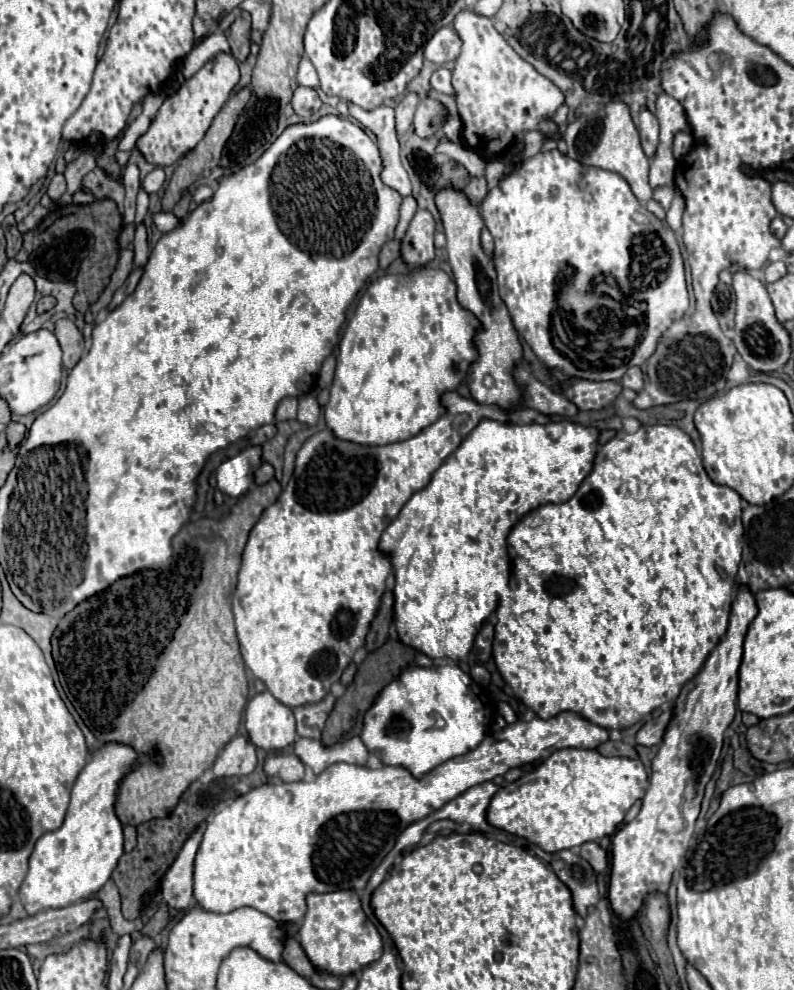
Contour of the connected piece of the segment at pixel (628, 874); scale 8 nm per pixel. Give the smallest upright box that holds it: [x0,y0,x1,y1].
[608,585,758,919]

